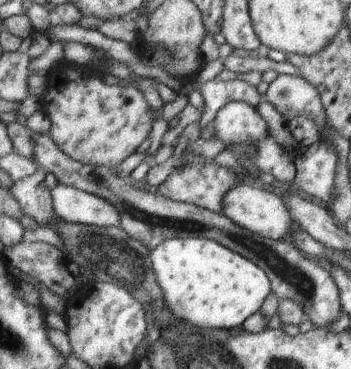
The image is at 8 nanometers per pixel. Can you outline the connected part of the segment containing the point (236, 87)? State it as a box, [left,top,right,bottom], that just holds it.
[197,79,262,129]

